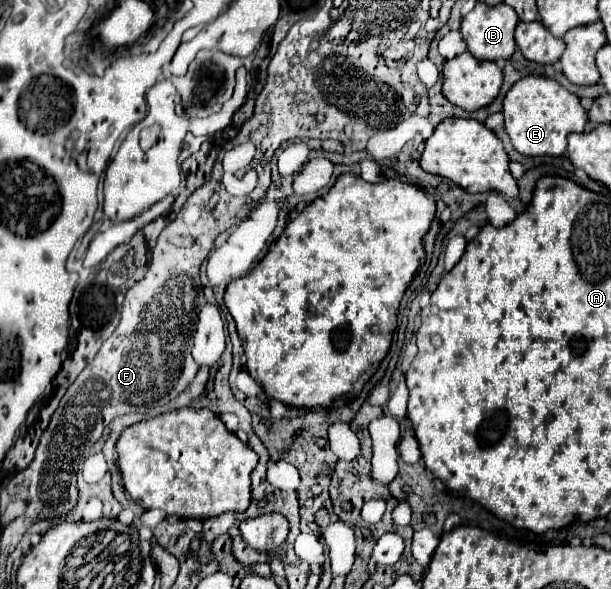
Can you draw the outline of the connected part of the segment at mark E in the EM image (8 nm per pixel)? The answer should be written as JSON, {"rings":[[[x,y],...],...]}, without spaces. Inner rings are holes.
{"rings":[[[528,75],[514,83],[504,97],[502,113],[514,149],[530,157],[562,155],[566,151],[566,135],[572,131],[584,131],[586,127],[586,111],[582,109],[580,99],[546,75]]]}

